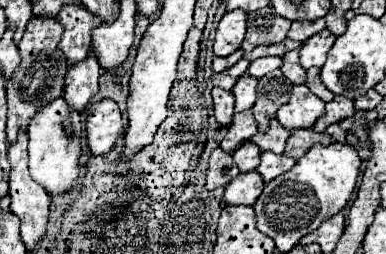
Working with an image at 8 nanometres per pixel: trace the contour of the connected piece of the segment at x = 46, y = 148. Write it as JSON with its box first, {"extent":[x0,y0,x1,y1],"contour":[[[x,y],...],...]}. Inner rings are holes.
{"extent":[29,98,81,196],"contour":[[[55,98],[49,104],[39,106],[29,128],[29,172],[45,186],[51,196],[71,192],[79,178],[79,156],[81,156],[81,120],[79,112],[71,108],[63,98]]]}

